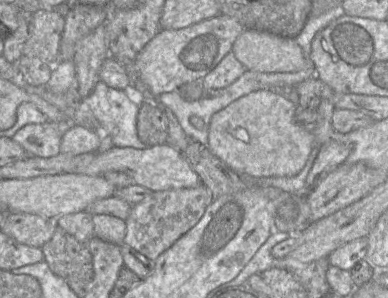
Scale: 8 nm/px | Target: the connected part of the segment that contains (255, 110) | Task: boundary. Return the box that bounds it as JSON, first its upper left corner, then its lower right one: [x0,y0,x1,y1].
[207,90,316,176]

